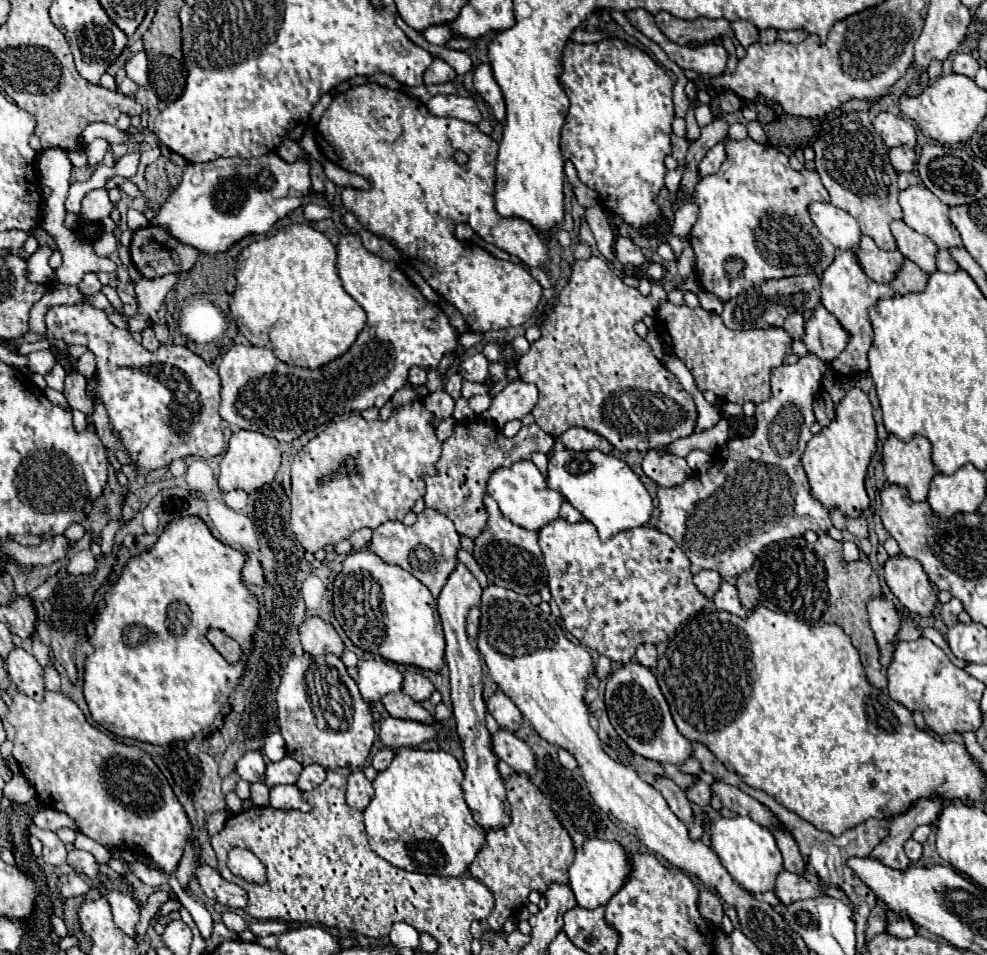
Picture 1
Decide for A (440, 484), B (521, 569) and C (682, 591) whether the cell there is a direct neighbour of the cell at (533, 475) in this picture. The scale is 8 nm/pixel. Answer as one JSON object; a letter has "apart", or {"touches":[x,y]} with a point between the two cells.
{"A":{"touches":[500,467]},"B":{"touches":[507,517]},"C":{"touches":[547,523]}}

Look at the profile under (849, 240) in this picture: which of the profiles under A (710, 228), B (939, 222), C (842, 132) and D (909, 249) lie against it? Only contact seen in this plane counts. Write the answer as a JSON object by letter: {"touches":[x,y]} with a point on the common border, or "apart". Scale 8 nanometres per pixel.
{"A":{"touches":[815,224]},"B":"apart","C":{"touches":[848,213]},"D":"apart"}

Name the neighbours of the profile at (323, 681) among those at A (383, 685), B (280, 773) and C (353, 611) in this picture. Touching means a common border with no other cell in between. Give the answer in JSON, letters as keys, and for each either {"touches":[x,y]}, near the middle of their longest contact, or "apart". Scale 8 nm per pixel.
{"A":{"touches":[361,693]},"B":{"touches":[295,759]},"C":"apart"}

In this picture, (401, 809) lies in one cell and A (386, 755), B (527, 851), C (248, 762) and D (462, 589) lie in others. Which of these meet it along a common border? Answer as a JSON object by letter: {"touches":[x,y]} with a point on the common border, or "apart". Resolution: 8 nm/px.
{"A":{"touches":[389,764]},"B":{"touches":[477,852]},"C":"apart","D":{"touches":[467,804]}}

